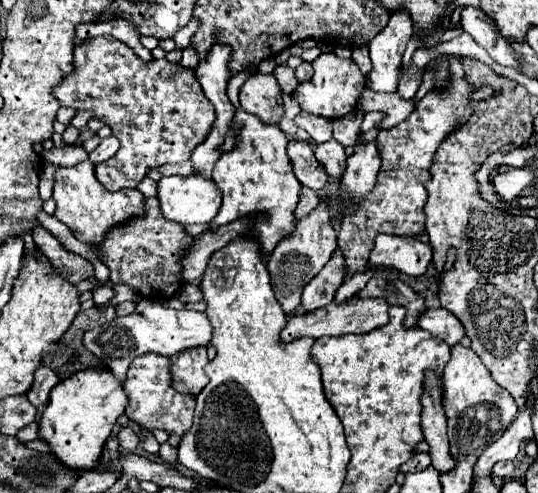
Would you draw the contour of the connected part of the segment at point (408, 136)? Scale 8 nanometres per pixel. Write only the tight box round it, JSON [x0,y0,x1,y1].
[338,59,496,273]

